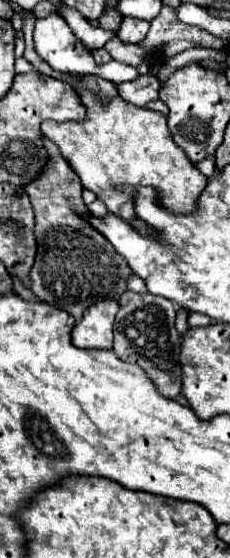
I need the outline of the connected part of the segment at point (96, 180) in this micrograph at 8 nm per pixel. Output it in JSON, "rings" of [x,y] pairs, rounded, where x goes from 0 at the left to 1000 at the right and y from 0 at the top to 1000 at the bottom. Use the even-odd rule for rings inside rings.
{"rings":[[[370,134],[370,149],[326,159],[352,170],[361,188],[378,192],[378,213],[361,220],[196,217],[178,231],[187,231],[196,246],[222,249],[265,267],[265,278],[300,289],[317,306],[343,314],[361,335],[404,342],[422,349],[422,357],[439,357],[483,382],[500,382],[509,389],[570,400],[630,425],[657,425],[665,414],[630,396],[613,396],[587,385],[587,346],[596,346],[604,328],[613,332],[630,328],[630,335],[674,339],[683,364],[709,375],[726,375],[743,382],[778,382],[778,385],[848,385],[865,378],[865,353],[874,353],[883,339],[900,335],[900,317],[813,285],[804,271],[743,249],[743,238],[726,228],[726,210],[700,203],[674,203],[657,195],[570,192],[561,185],[535,185],[535,177],[517,177],[517,170],[509,170],[509,156],[413,134]]]}

